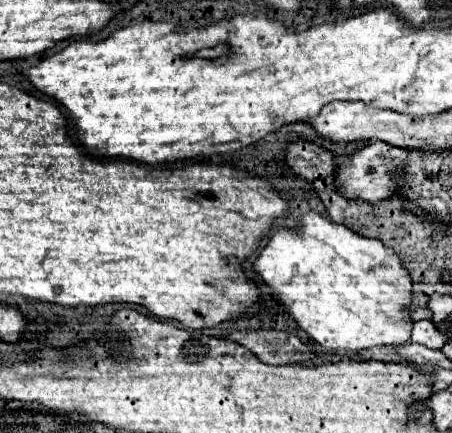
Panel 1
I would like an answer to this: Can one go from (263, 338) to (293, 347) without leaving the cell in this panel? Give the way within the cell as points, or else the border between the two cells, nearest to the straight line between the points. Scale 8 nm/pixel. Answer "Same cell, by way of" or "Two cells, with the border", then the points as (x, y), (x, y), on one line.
Same cell, by way of (276, 346)

